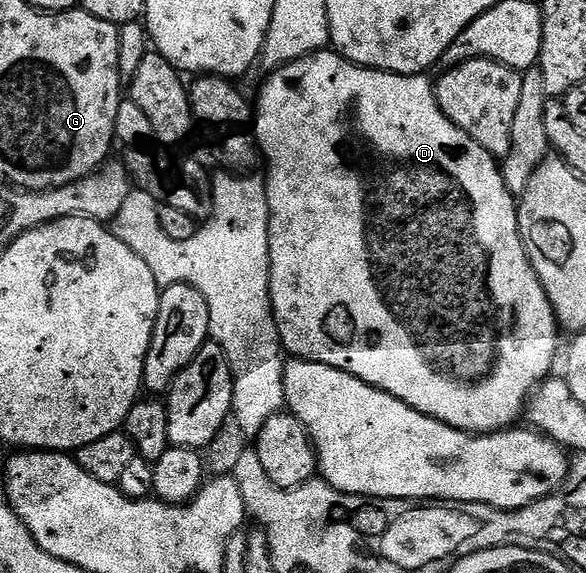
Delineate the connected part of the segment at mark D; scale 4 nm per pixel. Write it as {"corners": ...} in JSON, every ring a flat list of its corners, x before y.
{"corners":[[324,49,324,50,322,50,322,51,317,51,317,52,315,52,315,54,314,54,314,55,306,55,306,56,305,56,305,57,301,57,301,58,300,58,300,59,298,59,298,60,297,60,297,61,293,61,293,62,292,62,292,63,288,63,288,64,287,64,287,66,286,66,286,67,280,67,280,68,278,68,278,69,275,69,275,70,272,70,272,71,271,71,271,72,270,72,270,74,268,74,268,75,271,75,271,76,269,76,269,77,268,77,268,79,267,79,267,80,265,80,265,81,264,81,264,83,263,83,263,88,261,88,261,89,260,89,260,91,259,91,259,100,257,100,257,101,256,101,256,100,254,100,254,103,253,103,253,126,254,126,254,128,255,128,255,142,256,142,256,144,257,144,257,147,258,147,258,150,259,150,259,151,260,151,260,152,261,152,261,159,262,159,262,162,263,162,263,159,264,159,264,161,265,161,265,162,267,162,267,175,266,175,266,174,265,174,265,182,266,182,266,185,267,185,267,204,268,204,268,205,269,205,269,213,270,213,270,214,271,214,271,220,270,220,270,221,269,221,269,257,270,257,270,258,271,258,271,313,272,313,272,315,274,315,274,316,275,316,275,324,276,324,276,325,277,325,277,329,278,329,278,330,279,330,279,340,281,340,281,342,283,342,283,350,284,350,284,352,286,352,286,354,287,354,287,355,288,355,288,356,291,356,291,357,294,357,294,358,297,358,297,359,310,359,310,360,311,360,311,362,313,362,313,363,324,363,324,364,325,364,325,365,329,365,329,366,330,366,330,367,336,367,336,368,337,368,337,369,341,369,341,370,342,370,342,371,344,371,344,372,345,372,345,373,349,373,349,374,350,374,350,375,356,375,356,377,358,377,358,378,359,378,359,379,360,379,360,380,361,380,361,381,365,381,365,382,366,382,366,383,368,383,368,384,369,384,369,385,373,385,373,386,374,386,374,387,376,387,376,388,377,388,377,389,381,389,381,390,382,390,382,391,388,391,388,392,389,392,389,394,390,394,390,395,392,395,392,396,393,396,393,397,397,397,397,398,398,398,398,399,400,399,400,400,401,400,401,401,405,401,405,405,409,405,409,406,410,406,410,407,412,407,412,408,413,408,413,409,417,409,417,413,425,413,425,414,426,414,426,415,428,415,428,416,429,416,429,417,433,417,433,418,434,418,434,419,436,419,436,420,437,420,437,421,441,421,441,422,442,422,442,423,444,423,444,424,445,424,445,425,449,425,449,426,450,426,450,427,452,427,452,428,453,428,453,429,461,429,461,430,462,430,462,431,468,431,468,432,469,432,469,433,470,433,470,434,471,434,471,435,492,435,492,433,493,433,493,432,494,432,494,431,506,431,506,430,508,430,508,429,511,429,511,428,514,428,514,427,515,427,515,426,516,426,516,424,518,424,518,423,515,423,515,422,517,422,517,421,518,421,518,419,520,419,520,420,522,420,522,419,523,419,523,418,524,418,524,415,525,415,525,400,526,400,526,399,527,399,527,398,528,398,528,396,530,396,530,394,531,394,531,392,532,392,532,391,534,391,534,390,535,390,535,388,536,388,536,387,538,387,538,386,539,386,539,384,540,384,540,383,542,383,542,382,543,382,543,380,544,380,544,379,546,379,546,378,548,378,548,376,550,376,550,375,551,375,551,374,552,374,552,371,551,371,551,366,553,366,553,365,554,365,554,363,555,363,555,354,557,354,557,353,558,353,558,351,559,351,559,335,560,335,560,336,561,336,561,328,560,328,560,326,559,326,559,324,558,324,558,322,557,322,557,320,556,320,556,317,555,317,555,310,553,310,553,309,552,309,552,308,551,308,551,302,550,302,550,301,549,301,549,297,548,297,548,296,547,296,547,294,546,294,546,293,545,293,545,289,544,289,544,288,543,288,543,286,542,286,542,285,541,285,541,281,540,281,540,280,539,280,539,278,538,278,538,277,537,277,537,273,536,273,536,272,535,272,535,270,534,270,534,269,533,269,533,265,532,265,532,264,531,264,531,259,530,259,530,258,529,258,529,256,527,256,527,250,526,250,526,249,525,249,525,245,524,245,524,244,523,244,523,238,522,238,522,237,521,237,521,233,520,233,520,232,519,232,519,209,518,209,518,206,517,206,517,199,516,199,516,196,514,196,514,195,512,195,512,193,511,193,511,191,510,191,510,189,508,189,508,187,507,187,507,186,506,186,506,185,505,185,505,181,504,181,504,180,503,180,503,173,502,173,502,170,501,170,501,167,500,167,500,164,499,164,499,163,498,163,498,162,497,162,497,159,496,159,496,156,493,156,493,155,490,155,490,153,489,153,489,152,488,152,488,151,486,151,486,150,485,150,485,149,481,149,481,148,480,148,480,147,479,147,479,146,478,146,478,145,477,145,477,141,473,141,473,137,469,137,469,133,465,133,465,132,464,132,464,131,462,131,462,130,461,130,461,129,457,129,457,125,453,125,453,121,449,121,449,117,445,117,445,113,441,113,441,107,440,107,440,106,439,106,439,105,437,105,437,97,436,97,436,96,435,96,435,83,434,83,434,82,432,82,432,80,430,80,430,81,429,81,429,80,427,80,427,78,428,78,428,76,427,76,427,75,426,75,426,74,422,74,422,75,394,75,394,74,393,74,393,73,389,73,389,72,388,72,388,71,374,71,374,69,372,69,372,68,371,68,371,67,358,67,358,65,357,65,357,64,356,64,356,63,350,63,350,62,349,62,349,61,348,61,348,59,344,59,344,58,343,58,343,56,342,56,342,55,340,55,340,54,339,54,339,52,338,52,338,51,336,51,336,50,334,50,334,49]]}

